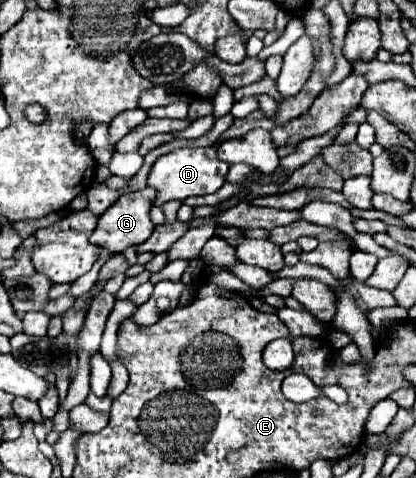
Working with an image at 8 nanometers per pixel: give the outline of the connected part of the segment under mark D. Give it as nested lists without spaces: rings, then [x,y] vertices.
[[[199,147],[199,149],[177,149],[173,153],[167,153],[159,157],[149,173],[147,185],[157,189],[155,205],[163,205],[167,201],[179,199],[185,201],[191,195],[205,195],[215,193],[225,183],[229,165],[219,159],[215,147]]]

